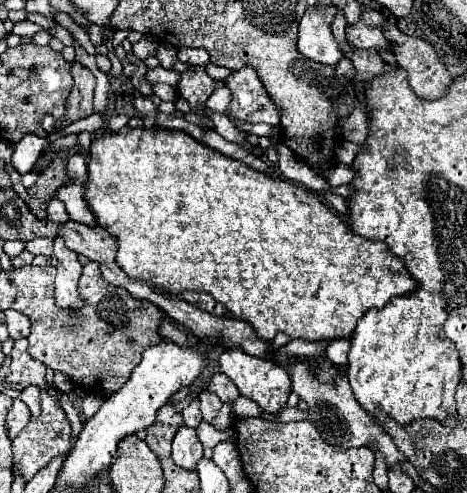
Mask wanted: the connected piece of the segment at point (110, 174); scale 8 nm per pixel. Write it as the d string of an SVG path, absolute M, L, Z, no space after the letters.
M120 128L118 132L100 136L92 142L88 152L88 180L84 182L84 200L92 210L96 224L102 226L112 238L118 242L116 264L130 276L130 278L144 278L150 280L156 288L168 290L176 296L184 290L204 290L212 294L214 300L224 304L228 312L236 318L250 322L256 334L262 340L272 340L278 332L288 334L290 338L304 338L304 340L332 340L332 338L346 338L354 332L356 320L372 306L384 306L394 296L410 294L416 284L408 274L404 262L394 256L384 242L374 242L354 234L328 206L320 202L318 196L308 192L306 188L292 184L282 178L270 178L264 172L252 170L240 160L232 160L214 148L194 140L182 130L166 130L166 128Z

